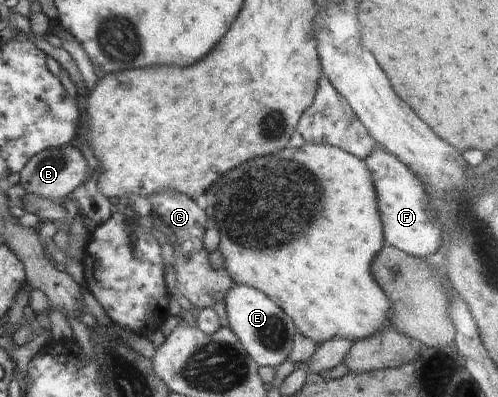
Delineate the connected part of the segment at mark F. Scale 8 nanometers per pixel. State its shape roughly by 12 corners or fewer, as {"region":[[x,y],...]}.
{"region":[[377,146],[374,178],[384,239],[422,259],[439,250],[440,221],[423,183]]}

